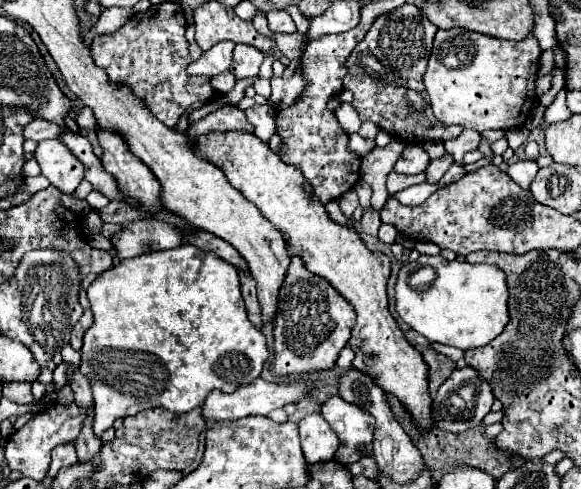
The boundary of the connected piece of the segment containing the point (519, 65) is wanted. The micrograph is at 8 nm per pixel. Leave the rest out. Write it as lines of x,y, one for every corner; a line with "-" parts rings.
438,29
434,37
434,49
428,59
428,69
424,73
424,85
432,101
432,111
436,119
444,125
462,125
464,129
474,129
478,133
488,129
512,129
522,127
526,119
518,119
522,107
536,101
536,79
538,79
538,57
540,47
534,35
524,41
504,41
488,37
482,33
470,33
466,29

